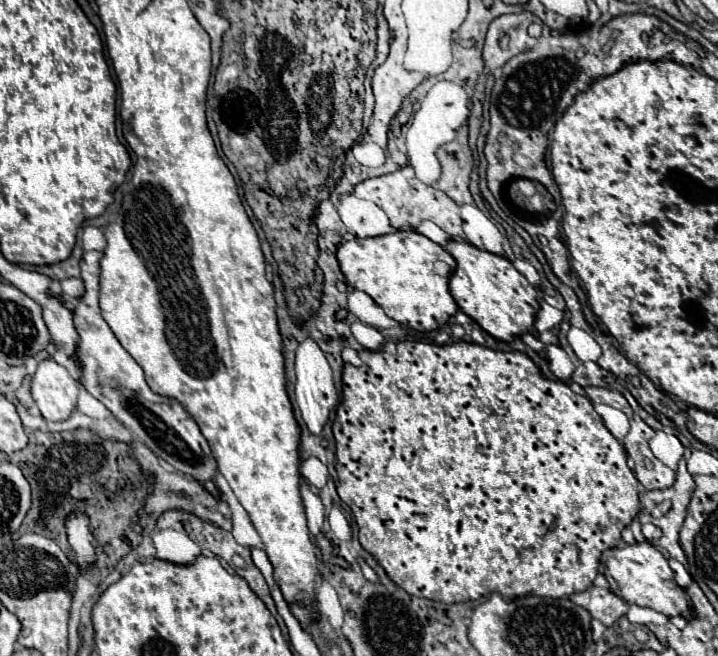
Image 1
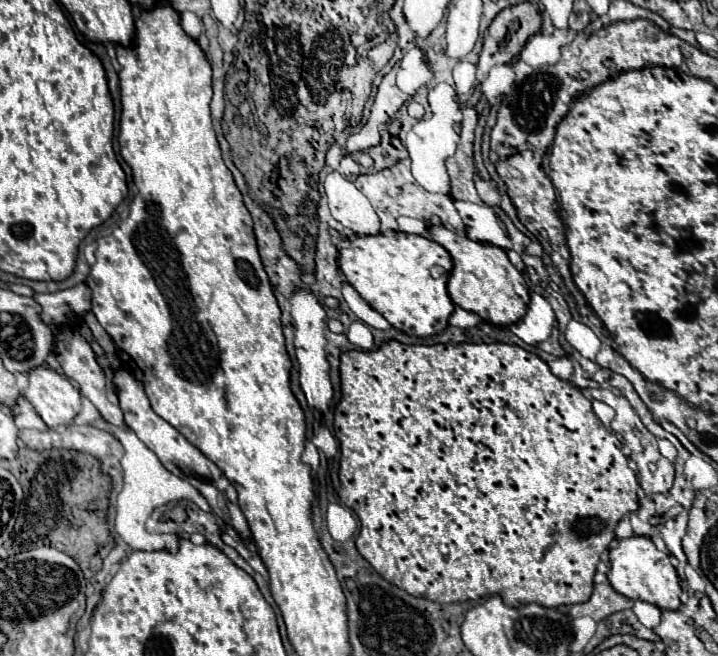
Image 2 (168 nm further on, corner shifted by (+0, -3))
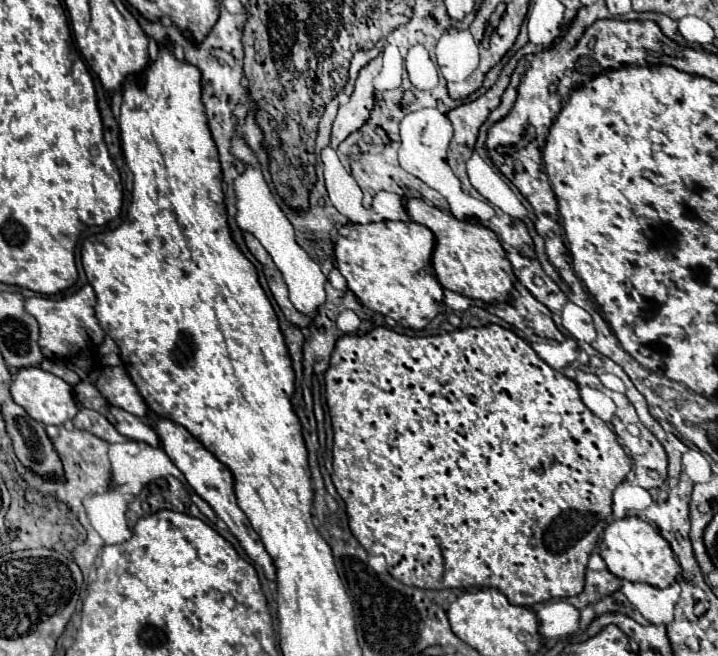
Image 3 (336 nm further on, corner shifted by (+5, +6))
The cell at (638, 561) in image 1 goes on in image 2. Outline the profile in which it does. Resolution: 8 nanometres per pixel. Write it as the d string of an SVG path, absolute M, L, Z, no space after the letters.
M639 535L623 539L617 545L619 547L609 551L609 571L607 571L609 583L617 593L633 601L639 599L645 603L653 603L655 607L661 607L661 609L675 611L677 607L681 607L679 575L669 563L667 553L659 551L649 537L639 537Z

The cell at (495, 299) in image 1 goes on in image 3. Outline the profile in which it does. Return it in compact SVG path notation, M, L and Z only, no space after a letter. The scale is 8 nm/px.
M406 196L406 212L412 222L432 230L436 240L434 252L432 252L432 268L438 282L444 288L474 300L488 302L488 304L506 300L510 296L516 276L506 258L506 250L502 248L498 236L490 228L482 224L458 220L436 206L428 206L422 198L412 198L412 196Z

